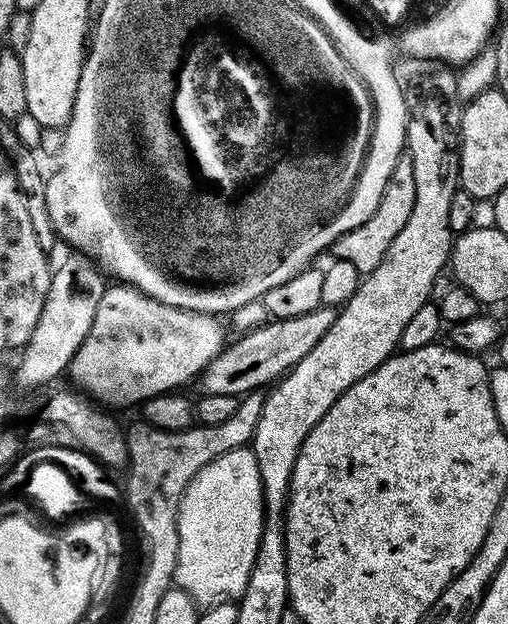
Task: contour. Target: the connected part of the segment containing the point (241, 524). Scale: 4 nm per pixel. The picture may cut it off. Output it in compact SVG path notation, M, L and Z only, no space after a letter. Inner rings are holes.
M251 448L228 451L201 468L179 501L178 519L180 547L174 571L175 585L186 591L200 608L239 603L248 587L264 528L263 484L255 452Z

